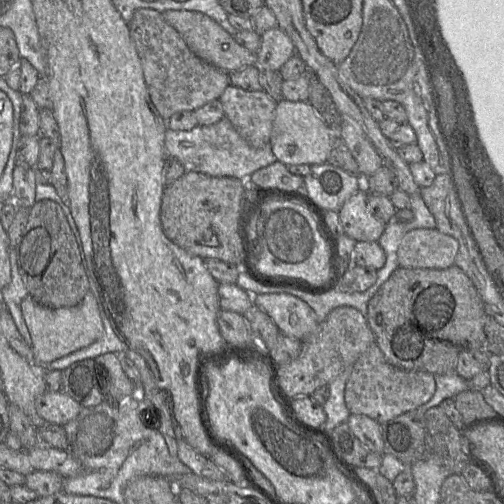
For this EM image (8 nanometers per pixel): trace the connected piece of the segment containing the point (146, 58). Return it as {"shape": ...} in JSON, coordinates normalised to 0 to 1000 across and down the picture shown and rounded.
{"shape":[[[286,16],[274,18],[266,24],[254,56],[280,125],[298,196],[327,240],[333,240],[351,222],[387,220],[407,206],[435,196],[456,169],[454,145],[393,115],[373,95],[351,62],[323,40],[317,24]]]}

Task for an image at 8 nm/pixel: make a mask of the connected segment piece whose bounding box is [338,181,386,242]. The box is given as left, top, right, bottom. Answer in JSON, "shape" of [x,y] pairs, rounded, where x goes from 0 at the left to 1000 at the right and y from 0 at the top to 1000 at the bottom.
{"shape":[[[722,359],[720,369],[716,377],[710,377],[702,385],[698,385],[683,403],[679,413],[673,417],[673,435],[675,442],[681,450],[683,462],[692,468],[694,472],[702,474],[708,480],[726,478],[726,480],[748,480],[756,466],[760,464],[764,456],[764,442],[744,433],[734,419],[728,413],[728,395],[730,395],[730,379],[722,371]]]}

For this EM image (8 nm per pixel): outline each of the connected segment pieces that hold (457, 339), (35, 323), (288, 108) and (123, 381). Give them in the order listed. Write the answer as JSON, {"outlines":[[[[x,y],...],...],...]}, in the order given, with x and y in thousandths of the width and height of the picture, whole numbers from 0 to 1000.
{"outlines":[[[[905,526],[885,534],[790,530],[734,593],[726,625],[744,679],[772,722],[859,744],[905,740],[909,708],[921,694],[964,692],[964,631],[958,599],[940,563]]],[[[181,575],[155,605],[115,613],[83,607],[56,581],[42,599],[42,617],[63,673],[65,718],[85,728],[93,728],[111,712],[181,685],[206,659],[196,603]]],[[[560,196],[556,202],[550,202],[536,274],[536,290],[550,317],[560,321],[567,329],[619,329],[649,323],[649,315],[657,298],[657,280],[663,268],[671,266],[661,264],[661,258],[629,226],[623,212],[613,202],[581,202],[565,196]]],[[[208,700],[192,706],[187,714],[194,726],[204,726],[212,736],[212,788],[208,796],[222,796],[232,802],[272,782],[272,766],[248,742],[232,700]]]]}

